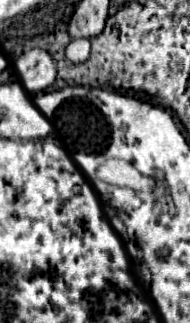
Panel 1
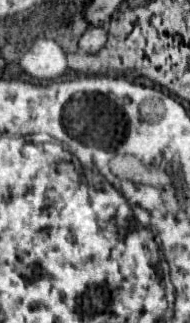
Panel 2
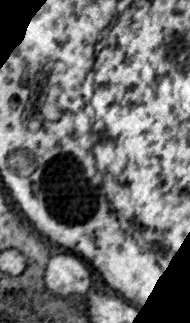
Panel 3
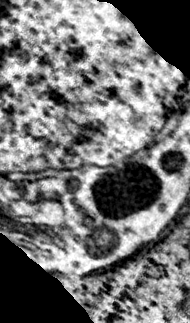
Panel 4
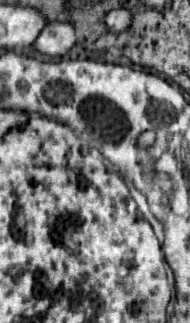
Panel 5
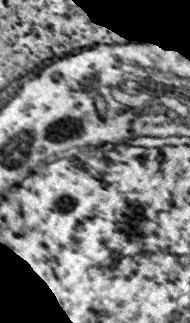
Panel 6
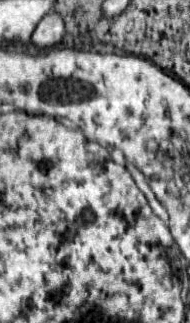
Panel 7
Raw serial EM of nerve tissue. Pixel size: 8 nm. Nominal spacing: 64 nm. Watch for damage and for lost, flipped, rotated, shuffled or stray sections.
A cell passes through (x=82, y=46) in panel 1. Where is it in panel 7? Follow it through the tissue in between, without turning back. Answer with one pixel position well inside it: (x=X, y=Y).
(x=118, y=3)

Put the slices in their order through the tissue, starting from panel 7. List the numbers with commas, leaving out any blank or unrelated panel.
7, 6, 5, 4, 3, 2, 1

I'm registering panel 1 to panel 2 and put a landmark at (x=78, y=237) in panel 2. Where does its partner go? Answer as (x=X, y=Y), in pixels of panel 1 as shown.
(x=91, y=232)

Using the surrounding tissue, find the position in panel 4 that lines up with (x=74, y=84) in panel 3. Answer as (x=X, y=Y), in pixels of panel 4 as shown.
(x=21, y=186)

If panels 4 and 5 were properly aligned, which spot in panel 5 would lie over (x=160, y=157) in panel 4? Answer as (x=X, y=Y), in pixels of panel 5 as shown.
(x=57, y=109)

